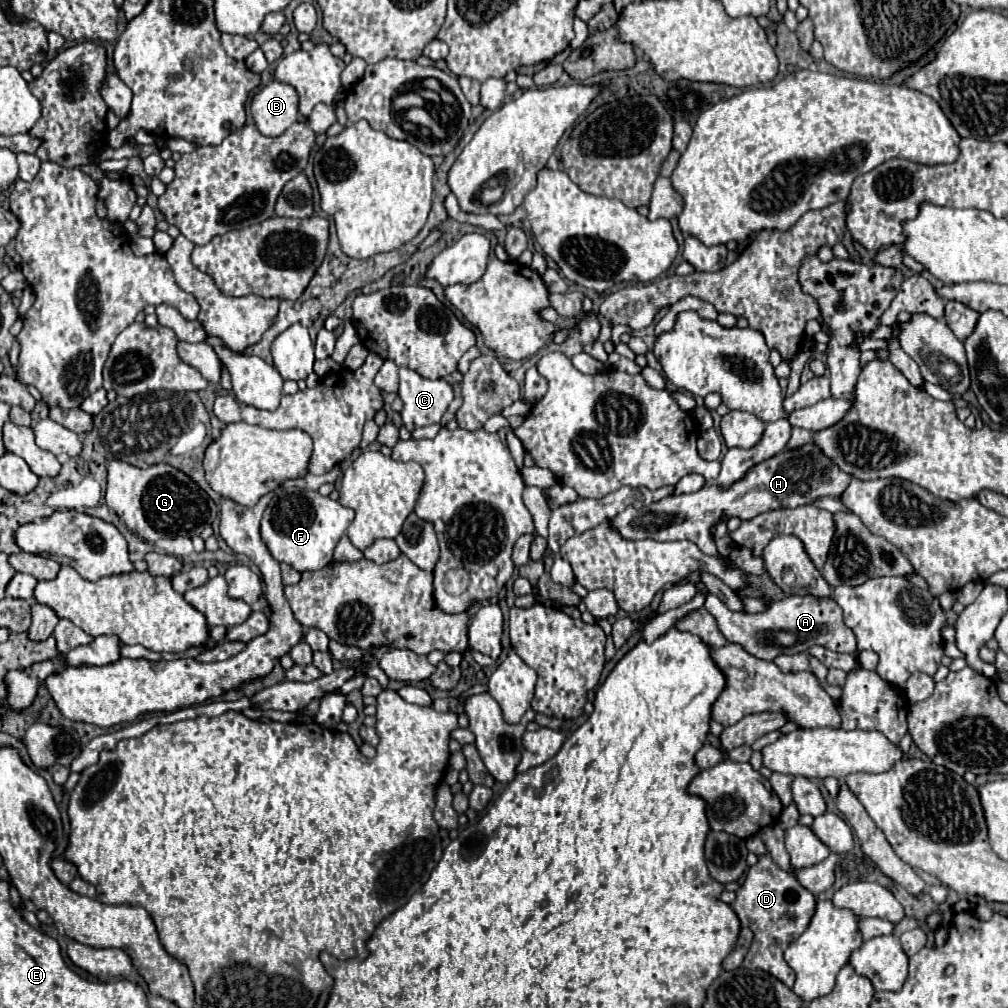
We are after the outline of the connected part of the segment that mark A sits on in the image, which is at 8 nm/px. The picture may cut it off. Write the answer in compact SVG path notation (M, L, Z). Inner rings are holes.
M706 592L704 608L716 618L720 632L728 642L740 644L748 654L774 660L778 654L786 652L788 656L802 654L810 646L826 646L834 652L856 652L856 638L854 632L842 620L842 608L834 602L834 598L814 598L812 594L804 596L786 596L780 602L770 604L766 612L760 614L746 614L746 612L732 612L724 606L724 602Z

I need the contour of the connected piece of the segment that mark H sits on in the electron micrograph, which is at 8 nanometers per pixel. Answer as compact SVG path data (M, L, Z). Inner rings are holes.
M808 442L800 448L784 448L776 456L754 464L746 478L722 488L718 484L706 484L698 492L692 494L672 494L660 502L654 502L646 508L632 508L628 506L622 514L612 518L614 528L628 540L690 540L700 550L710 554L710 530L720 522L728 522L732 516L740 520L750 520L768 510L780 508L798 508L806 504L814 504L822 496L840 498L842 490L850 484L850 474L838 470L814 442Z

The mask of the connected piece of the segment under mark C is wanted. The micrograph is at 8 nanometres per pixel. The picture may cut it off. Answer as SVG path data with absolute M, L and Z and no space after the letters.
M400 368L398 396L404 402L402 422L412 432L420 426L440 424L454 392L446 380L428 380L410 368Z

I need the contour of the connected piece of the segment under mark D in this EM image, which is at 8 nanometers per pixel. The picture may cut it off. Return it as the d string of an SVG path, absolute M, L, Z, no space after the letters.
M760 856L758 864L746 872L746 882L736 892L736 900L732 902L734 912L738 914L742 926L748 926L754 932L754 942L744 958L744 968L764 970L778 980L782 980L788 988L794 986L794 972L784 960L784 950L792 940L796 940L806 926L816 908L816 898L794 878L794 874L778 868L770 856Z

